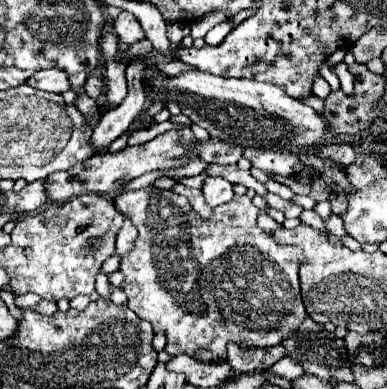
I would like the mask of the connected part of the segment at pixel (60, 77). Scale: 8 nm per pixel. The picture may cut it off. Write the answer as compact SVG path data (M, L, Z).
M43 69L43 71L37 71L31 79L27 79L27 85L41 91L65 93L69 91L69 75L59 69Z

